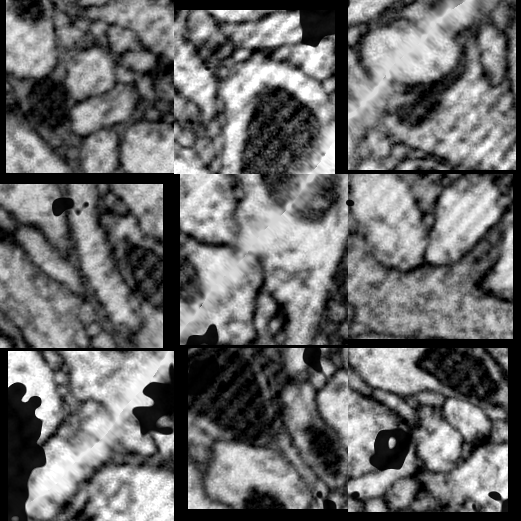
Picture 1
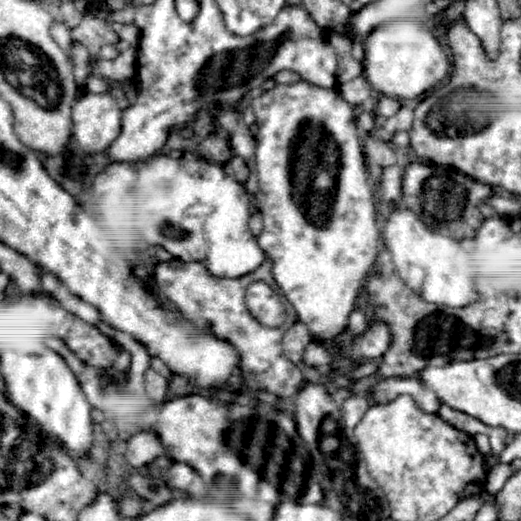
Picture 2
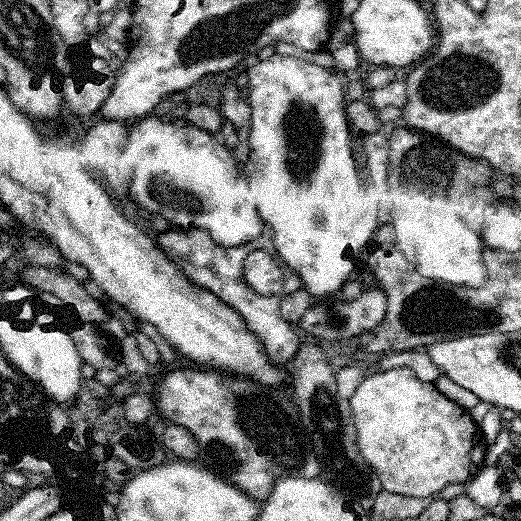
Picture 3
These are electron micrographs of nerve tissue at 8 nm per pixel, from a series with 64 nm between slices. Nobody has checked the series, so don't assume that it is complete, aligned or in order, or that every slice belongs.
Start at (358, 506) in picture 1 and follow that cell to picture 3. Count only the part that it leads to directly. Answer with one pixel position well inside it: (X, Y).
(462, 510)

